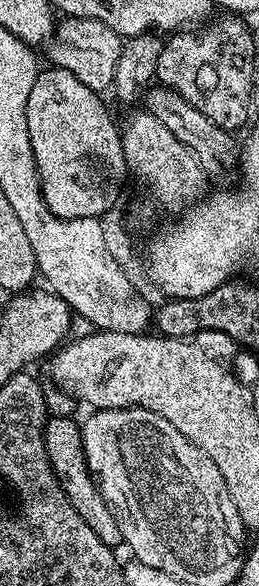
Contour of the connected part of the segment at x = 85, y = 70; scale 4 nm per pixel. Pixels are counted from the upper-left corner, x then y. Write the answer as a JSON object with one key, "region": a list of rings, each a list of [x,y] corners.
{"region":[[[70,16],[64,17],[62,21],[56,25],[54,36],[47,46],[49,62],[54,67],[69,70],[79,82],[90,86],[97,93],[108,91],[113,85],[115,69],[124,44],[123,38],[98,19]]]}

